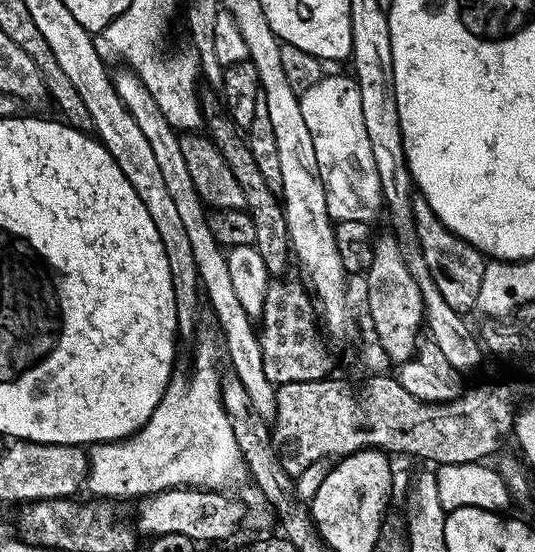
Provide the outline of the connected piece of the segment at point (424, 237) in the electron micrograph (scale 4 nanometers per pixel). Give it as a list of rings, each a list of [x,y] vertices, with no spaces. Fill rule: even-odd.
[[[420,194],[412,196],[412,214],[414,215],[414,229],[420,250],[424,254],[424,262],[432,272],[432,282],[436,282],[436,290],[444,297],[444,302],[452,306],[452,310],[466,314],[469,308],[473,309],[478,303],[480,281],[484,279],[484,270],[488,260],[480,250],[476,250],[464,238],[452,234],[440,218],[428,206],[428,202]]]

